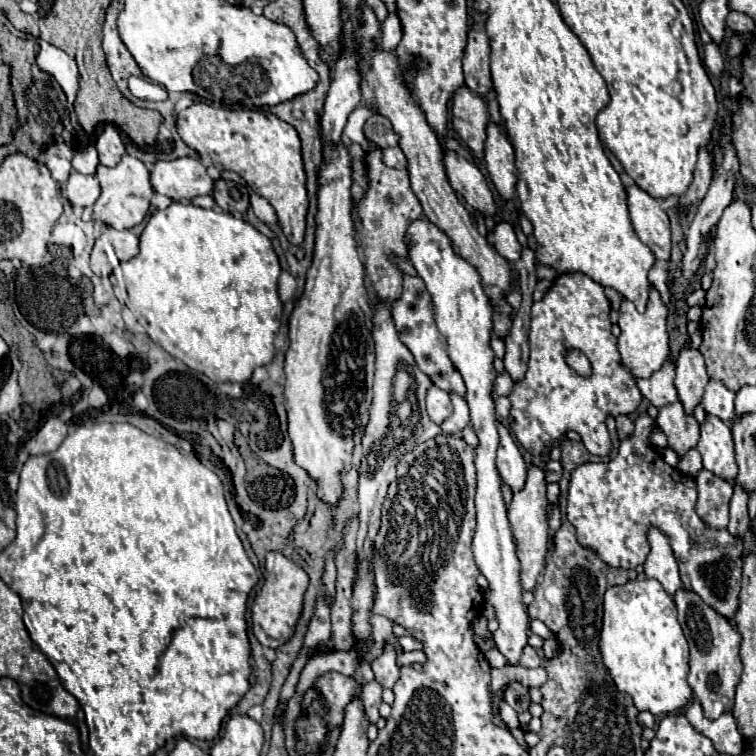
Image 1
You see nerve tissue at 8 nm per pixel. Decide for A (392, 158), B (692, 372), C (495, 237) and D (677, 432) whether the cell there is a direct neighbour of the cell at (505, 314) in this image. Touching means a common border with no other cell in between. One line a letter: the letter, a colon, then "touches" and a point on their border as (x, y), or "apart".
A: touches (404, 155)
B: apart
C: touches (497, 250)
D: apart

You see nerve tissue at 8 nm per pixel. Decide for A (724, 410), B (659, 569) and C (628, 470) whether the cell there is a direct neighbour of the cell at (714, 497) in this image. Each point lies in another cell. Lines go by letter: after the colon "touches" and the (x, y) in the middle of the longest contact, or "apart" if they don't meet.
A: apart
B: apart
C: touches (699, 514)

